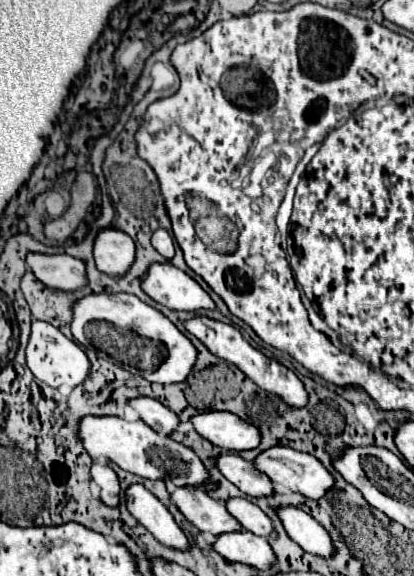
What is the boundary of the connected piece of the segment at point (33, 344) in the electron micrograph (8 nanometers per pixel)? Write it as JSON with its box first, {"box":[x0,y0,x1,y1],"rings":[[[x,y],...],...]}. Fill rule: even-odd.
{"box":[27,321,91,389],"rings":[[[33,321],[33,329],[31,329],[29,345],[27,345],[27,365],[39,381],[55,389],[61,385],[67,385],[67,387],[83,385],[89,379],[89,371],[91,371],[91,363],[85,351],[77,343],[67,339],[57,327],[45,321]]]}

